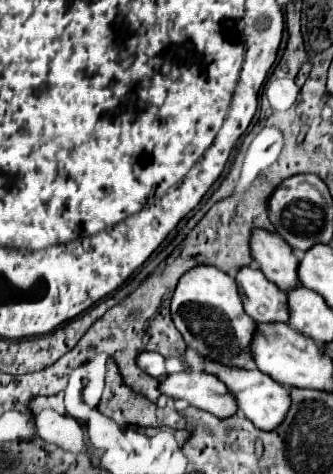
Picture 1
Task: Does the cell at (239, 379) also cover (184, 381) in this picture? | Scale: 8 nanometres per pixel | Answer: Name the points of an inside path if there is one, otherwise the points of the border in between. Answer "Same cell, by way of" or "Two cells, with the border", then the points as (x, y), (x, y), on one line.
Two cells, with the border (205, 371), (216, 374), (218, 378), (221, 378), (227, 384), (228, 390), (237, 400), (239, 414)

